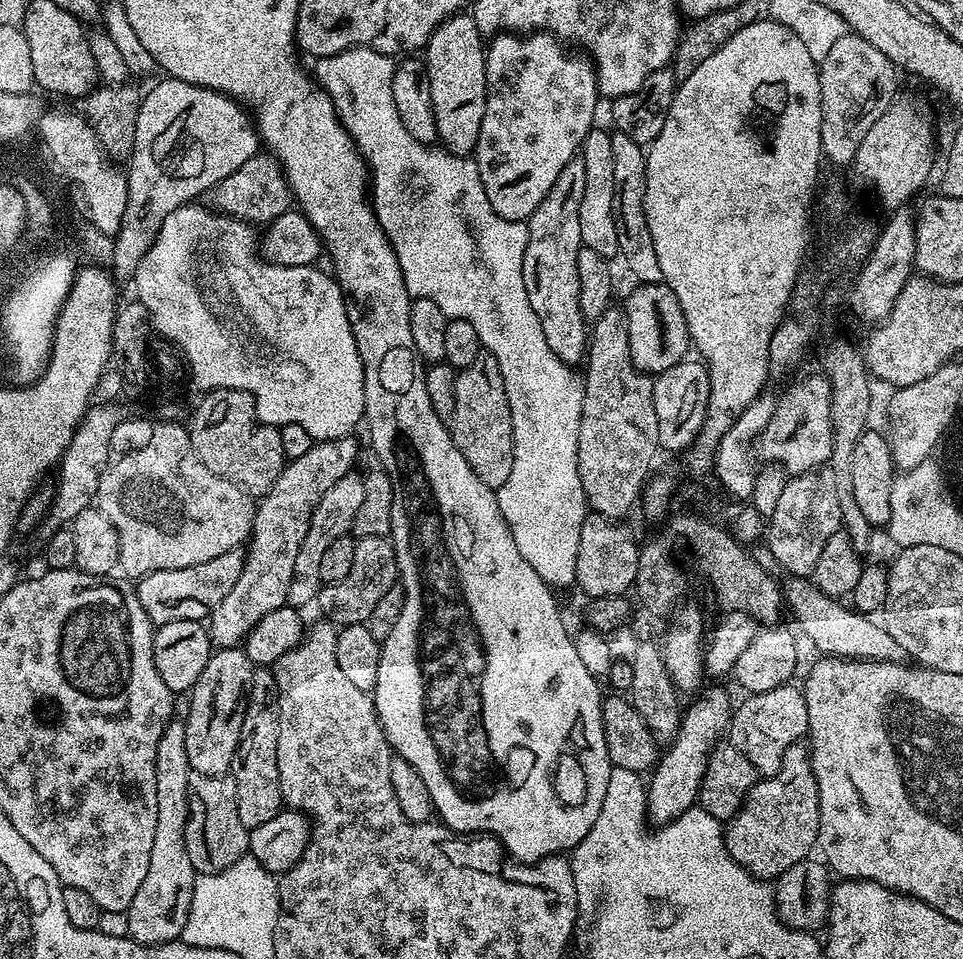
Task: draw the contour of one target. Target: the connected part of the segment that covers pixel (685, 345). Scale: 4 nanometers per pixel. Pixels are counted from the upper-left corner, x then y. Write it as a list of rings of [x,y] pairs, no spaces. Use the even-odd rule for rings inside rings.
[[[661,282],[659,284],[640,284],[636,286],[636,289],[628,296],[628,304],[623,305],[624,317],[628,323],[628,337],[630,338],[630,358],[634,362],[634,366],[639,368],[641,372],[646,372],[649,374],[659,374],[670,370],[670,366],[674,366],[680,360],[685,359],[690,352],[690,337],[688,334],[688,327],[686,326],[686,314],[682,314],[682,306],[678,306],[678,298],[674,298],[674,290],[670,290],[667,284]]]

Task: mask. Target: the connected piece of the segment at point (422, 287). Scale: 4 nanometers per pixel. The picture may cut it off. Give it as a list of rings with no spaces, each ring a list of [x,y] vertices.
[[[347,48],[344,52],[330,54],[329,56],[319,57],[315,61],[316,72],[314,79],[324,93],[332,100],[332,105],[336,107],[336,115],[340,117],[344,124],[344,129],[352,136],[352,141],[356,143],[356,148],[364,158],[364,163],[370,169],[370,203],[376,213],[376,220],[379,221],[384,233],[392,243],[398,264],[402,270],[402,278],[406,282],[406,290],[413,300],[430,298],[446,314],[449,320],[465,320],[478,330],[478,338],[483,351],[488,352],[496,359],[498,366],[502,370],[504,379],[504,393],[510,406],[510,418],[512,419],[512,437],[514,438],[514,466],[510,470],[510,478],[502,487],[495,489],[496,501],[510,526],[510,534],[514,534],[514,543],[518,545],[518,550],[534,570],[547,582],[548,587],[553,590],[559,588],[572,588],[576,582],[576,559],[578,558],[578,534],[582,530],[582,522],[586,513],[589,511],[587,500],[584,499],[582,490],[582,478],[578,474],[578,426],[582,418],[582,402],[584,401],[584,381],[581,373],[573,365],[563,364],[546,346],[546,334],[542,334],[542,322],[538,322],[538,314],[534,314],[534,306],[530,306],[530,298],[526,298],[526,282],[522,282],[522,258],[526,254],[526,242],[528,241],[528,225],[519,220],[507,220],[502,218],[490,206],[490,198],[486,198],[486,186],[482,186],[482,174],[478,174],[478,166],[471,155],[454,156],[451,152],[440,146],[429,146],[418,142],[402,126],[402,118],[398,118],[398,106],[394,106],[394,74],[398,64],[393,57],[376,52],[372,48]]]

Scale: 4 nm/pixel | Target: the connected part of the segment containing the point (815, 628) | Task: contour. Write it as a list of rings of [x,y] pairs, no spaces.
[[[789,575],[788,581],[783,581],[782,598],[792,610],[793,616],[800,623],[800,628],[804,631],[804,636],[817,648],[817,653],[826,656],[843,656],[846,660],[895,660],[897,662],[905,659],[902,646],[898,646],[898,642],[894,642],[894,638],[890,638],[890,634],[884,628],[883,623],[876,624],[871,615],[857,612],[855,608],[847,603],[841,602],[839,599],[828,596],[822,590],[818,590],[815,583],[808,576]]]

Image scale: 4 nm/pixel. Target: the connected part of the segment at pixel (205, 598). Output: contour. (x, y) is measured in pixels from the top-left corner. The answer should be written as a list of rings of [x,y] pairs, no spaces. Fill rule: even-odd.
[[[241,549],[226,550],[226,554],[218,554],[218,558],[210,558],[210,562],[198,562],[198,566],[154,571],[141,577],[136,584],[137,596],[153,625],[184,619],[204,622],[211,617],[218,602],[222,602],[222,598],[226,598],[226,594],[234,590],[241,567]]]

